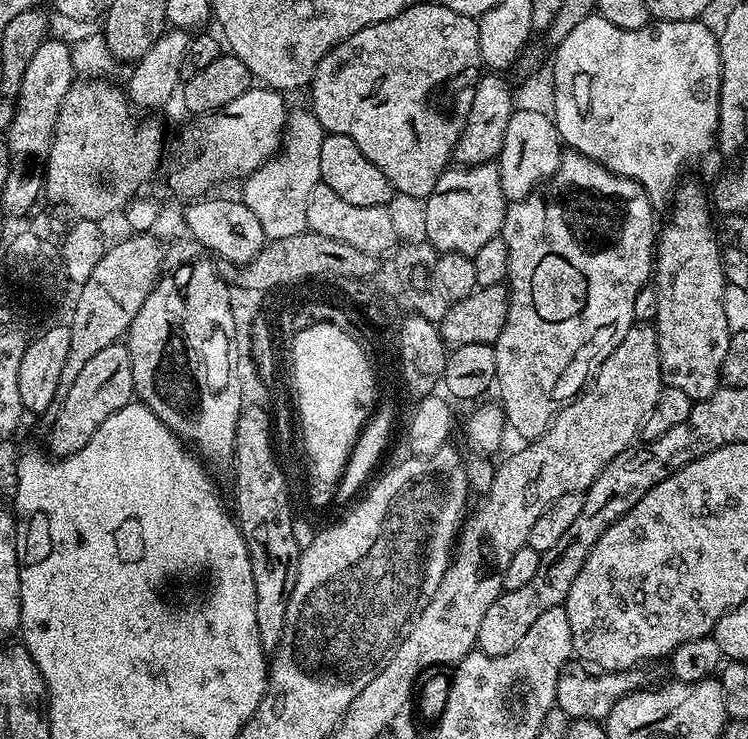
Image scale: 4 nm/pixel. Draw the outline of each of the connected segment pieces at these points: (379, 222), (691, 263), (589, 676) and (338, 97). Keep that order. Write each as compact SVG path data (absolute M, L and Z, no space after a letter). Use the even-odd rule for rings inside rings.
M323 182L310 190L310 198L306 202L306 222L307 231L346 242L346 246L354 246L354 250L362 250L367 256L383 257L383 252L391 253L398 244L388 206L353 206L340 195L334 194L334 190L330 190L330 186Z
M681 183L674 193L671 208L672 217L665 228L663 225L659 229L654 245L654 287L658 294L654 327L660 355L660 378L667 387L683 390L695 402L710 398L710 394L721 387L720 367L732 341L732 333L726 326L726 314L722 311L726 283L722 244L716 241L716 232L712 229L714 208L709 193L702 185Z
M569 662L564 665L558 678L556 691L556 706L566 712L569 719L592 719L604 722L611 708L624 695L629 695L640 689L650 689L662 685L669 679L670 668L664 662L645 662L635 668L618 670L617 672L602 672L598 668L583 662Z
M426 2L422 6L410 6L410 10L402 10L402 14L398 14L394 18L386 18L386 22L366 26L366 30L358 30L358 34L341 40L335 48L331 48L317 66L312 79L310 111L318 118L325 133L349 136L358 146L358 150L362 150L362 154L366 154L366 158L370 158L370 162L374 162L374 166L378 166L378 170L382 170L382 174L386 174L386 178L392 183L392 187L397 193L412 195L416 199L424 200L434 190L434 186L445 168L449 167L452 151L455 150L458 138L466 126L466 114L470 114L470 102L474 102L474 90L481 75L482 61L478 50L476 20L471 16L458 14L454 10L446 10L446 6L434 6L432 3Z

